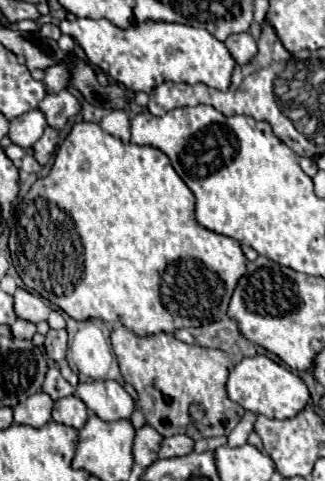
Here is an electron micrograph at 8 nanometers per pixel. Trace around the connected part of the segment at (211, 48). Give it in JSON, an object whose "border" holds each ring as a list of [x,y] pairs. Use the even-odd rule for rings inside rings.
{"border":[[[76,18],[71,22],[63,19],[59,28],[63,34],[71,35],[73,39],[77,39],[81,43],[85,55],[89,57],[89,61],[93,65],[97,65],[99,69],[109,73],[117,83],[125,85],[131,91],[151,93],[151,89],[155,89],[155,85],[161,85],[163,81],[189,83],[189,85],[205,83],[205,85],[215,87],[219,91],[227,91],[231,85],[231,73],[233,73],[235,61],[229,55],[227,47],[203,29],[193,29],[193,27],[181,25],[181,23],[153,23],[153,21],[147,21],[147,23],[133,27],[133,29],[117,29],[107,19],[95,21],[95,19],[90,18]]]}

